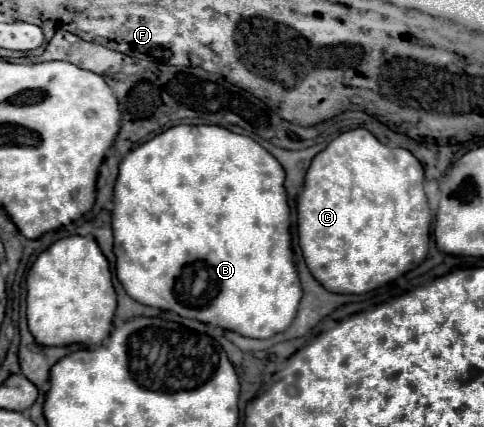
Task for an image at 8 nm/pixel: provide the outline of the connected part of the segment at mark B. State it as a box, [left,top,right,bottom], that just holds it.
[112,125,302,339]

